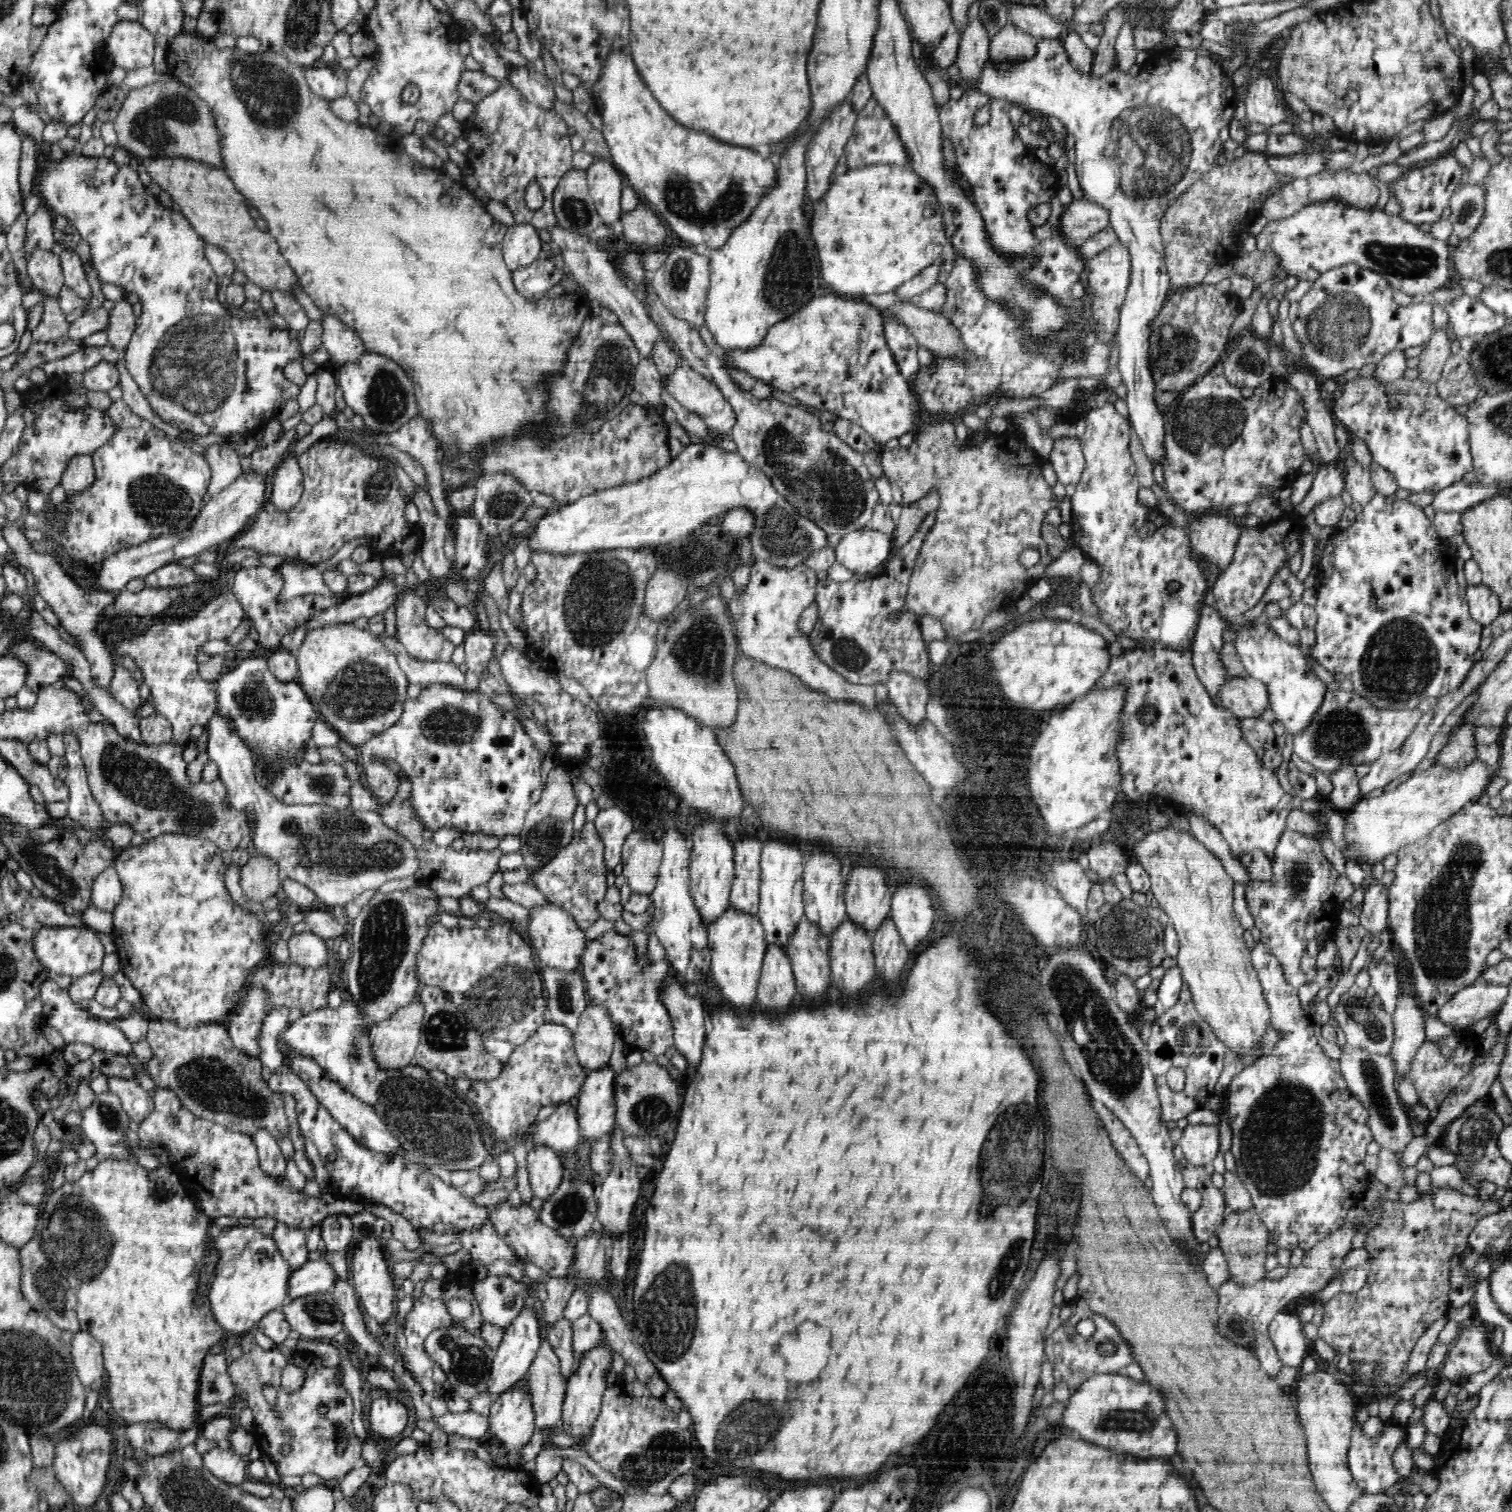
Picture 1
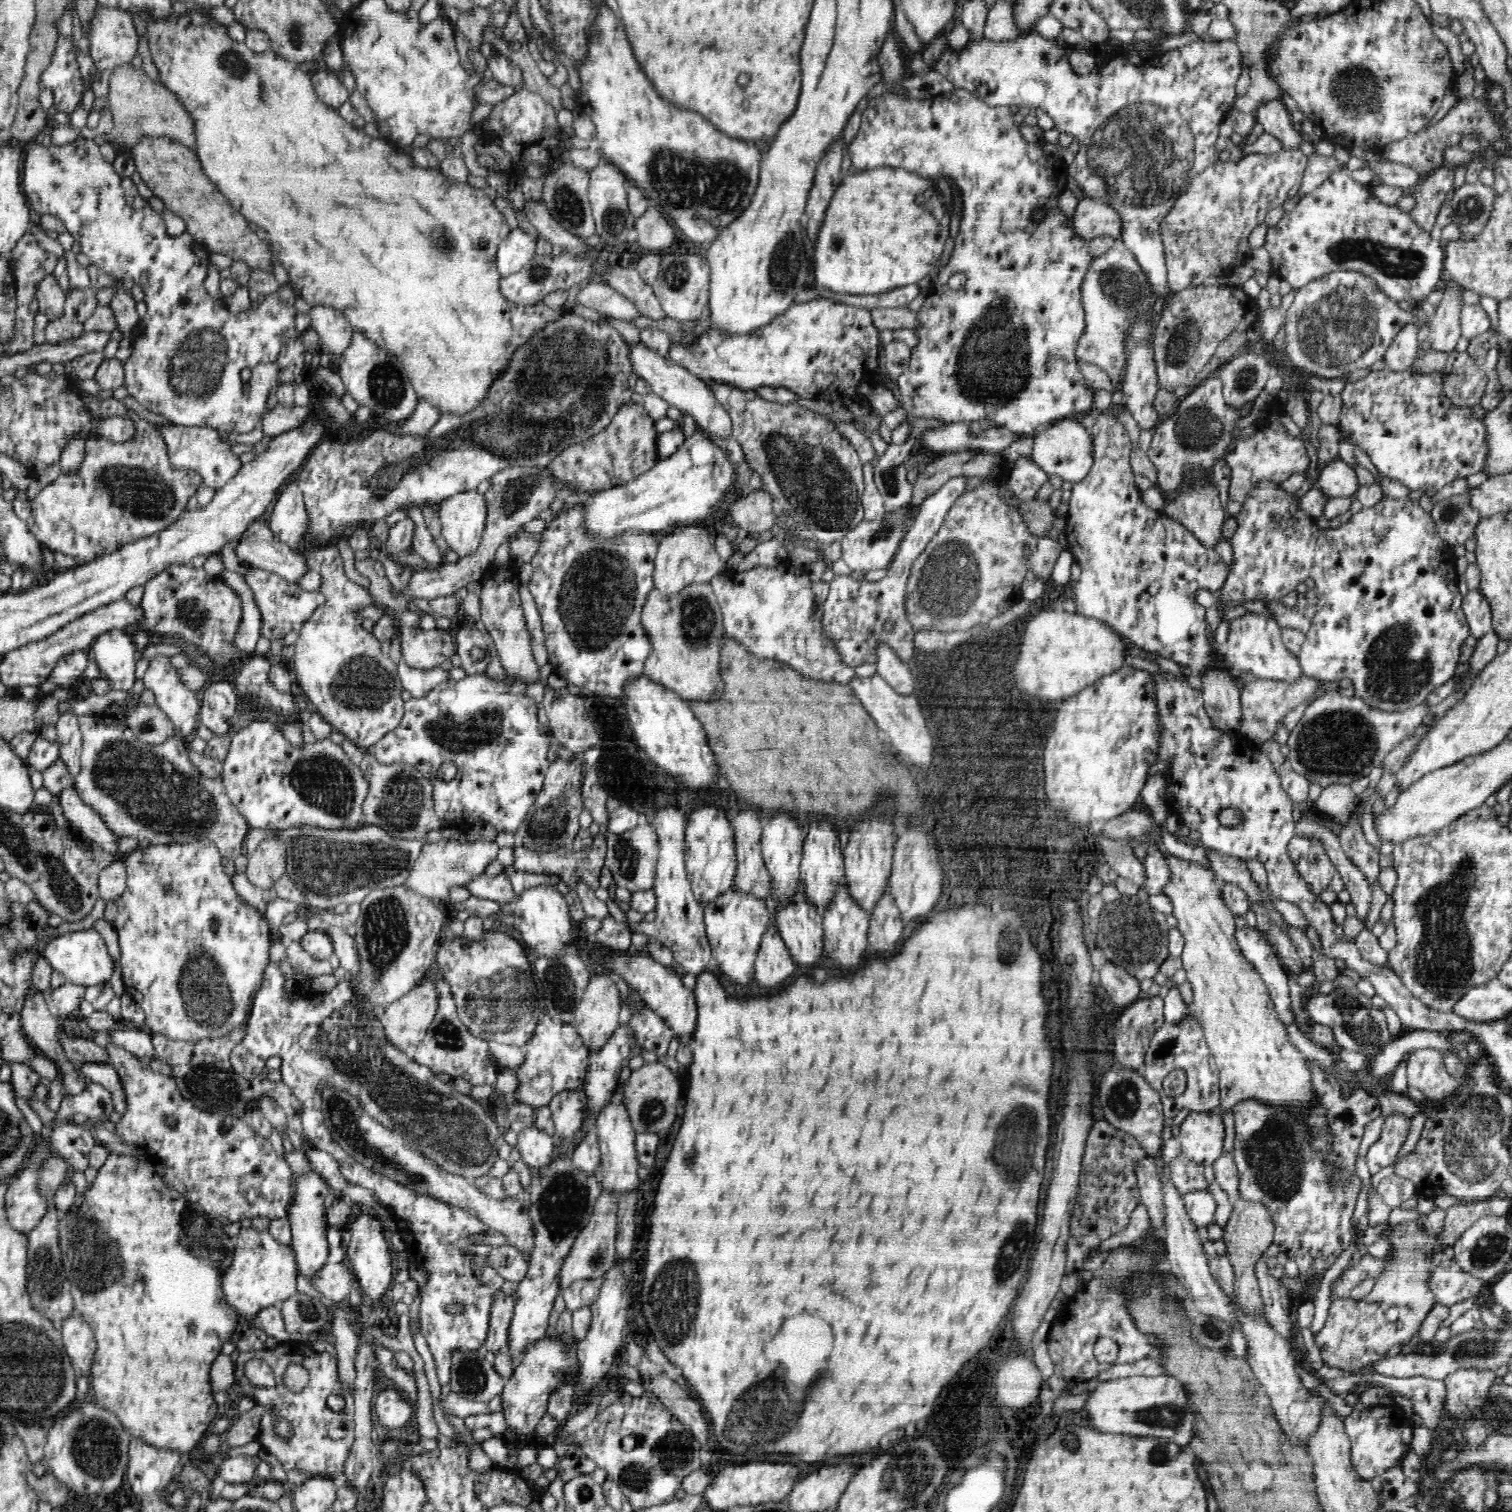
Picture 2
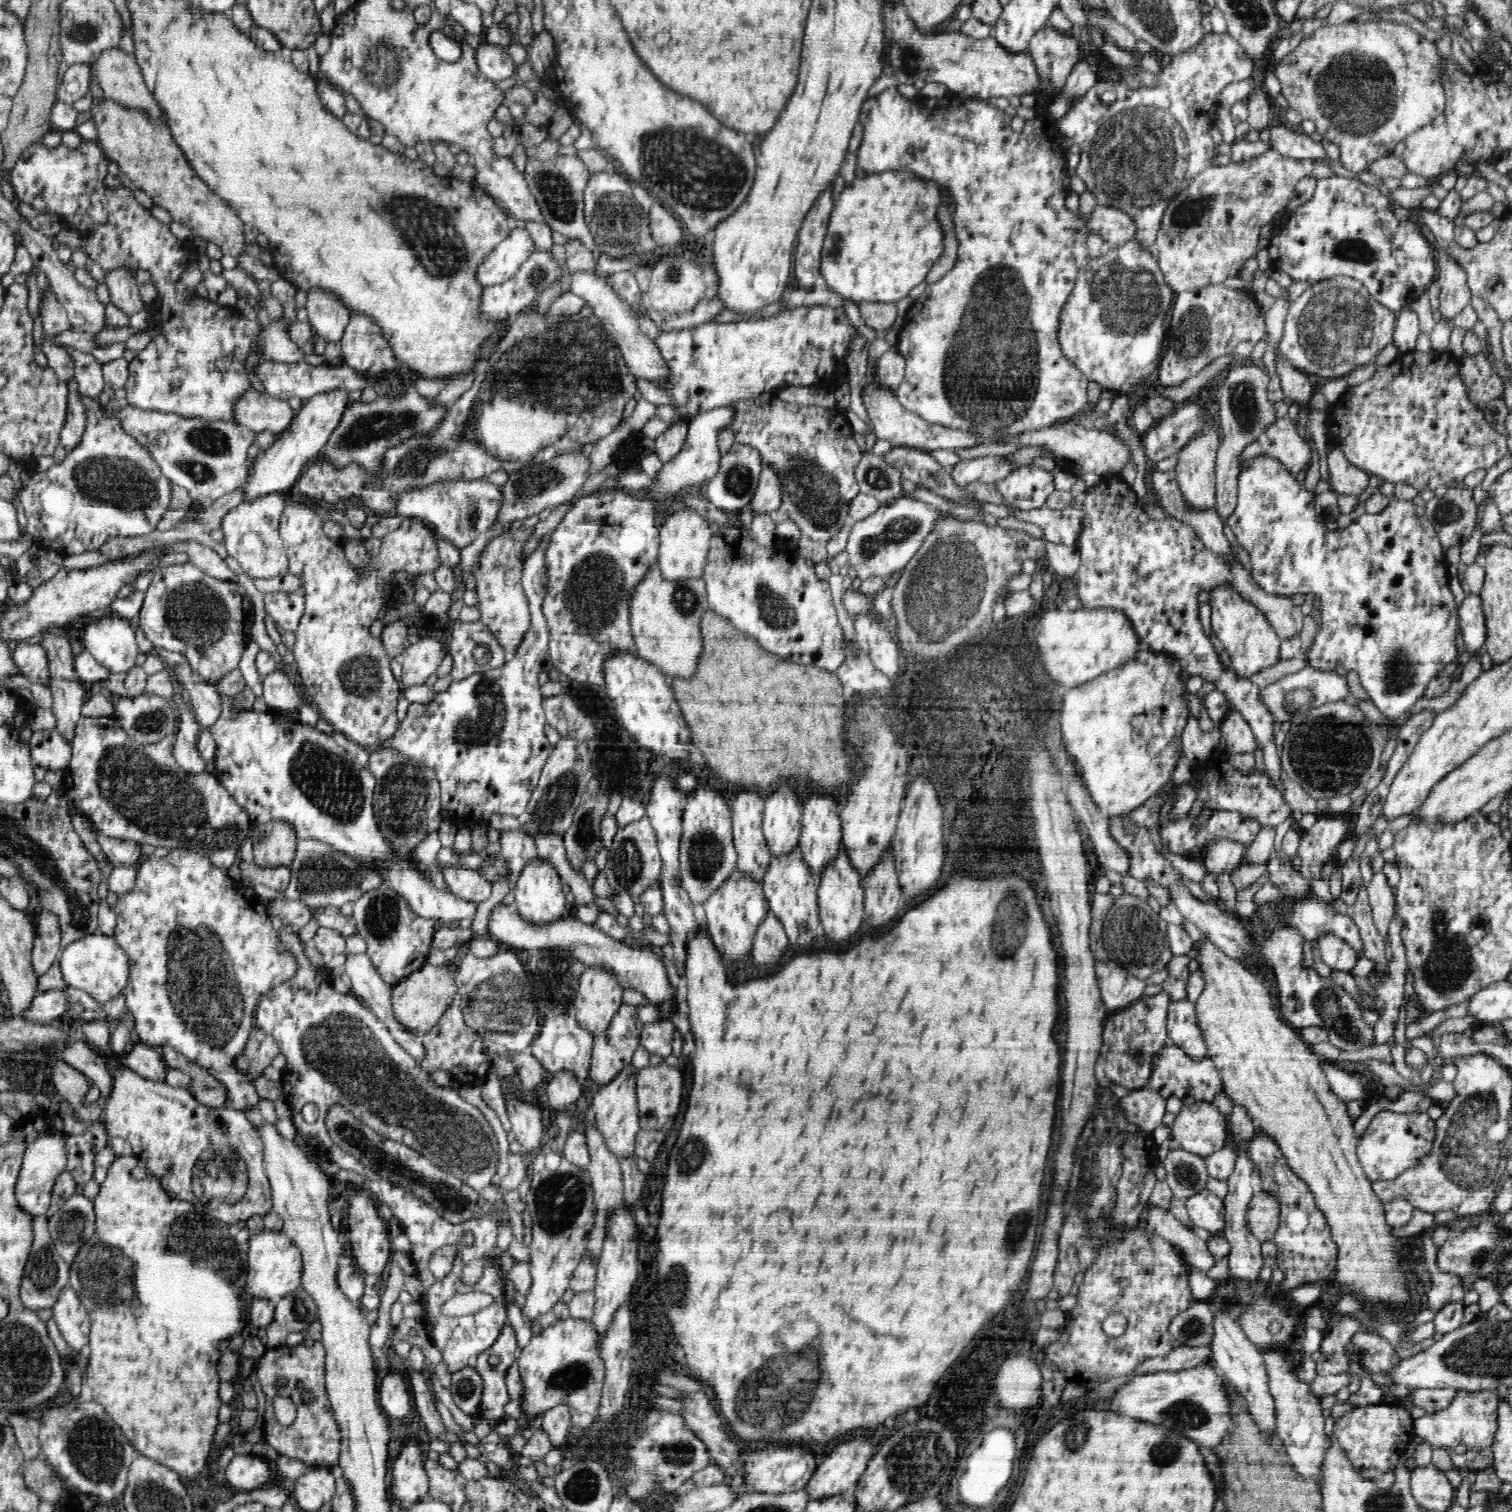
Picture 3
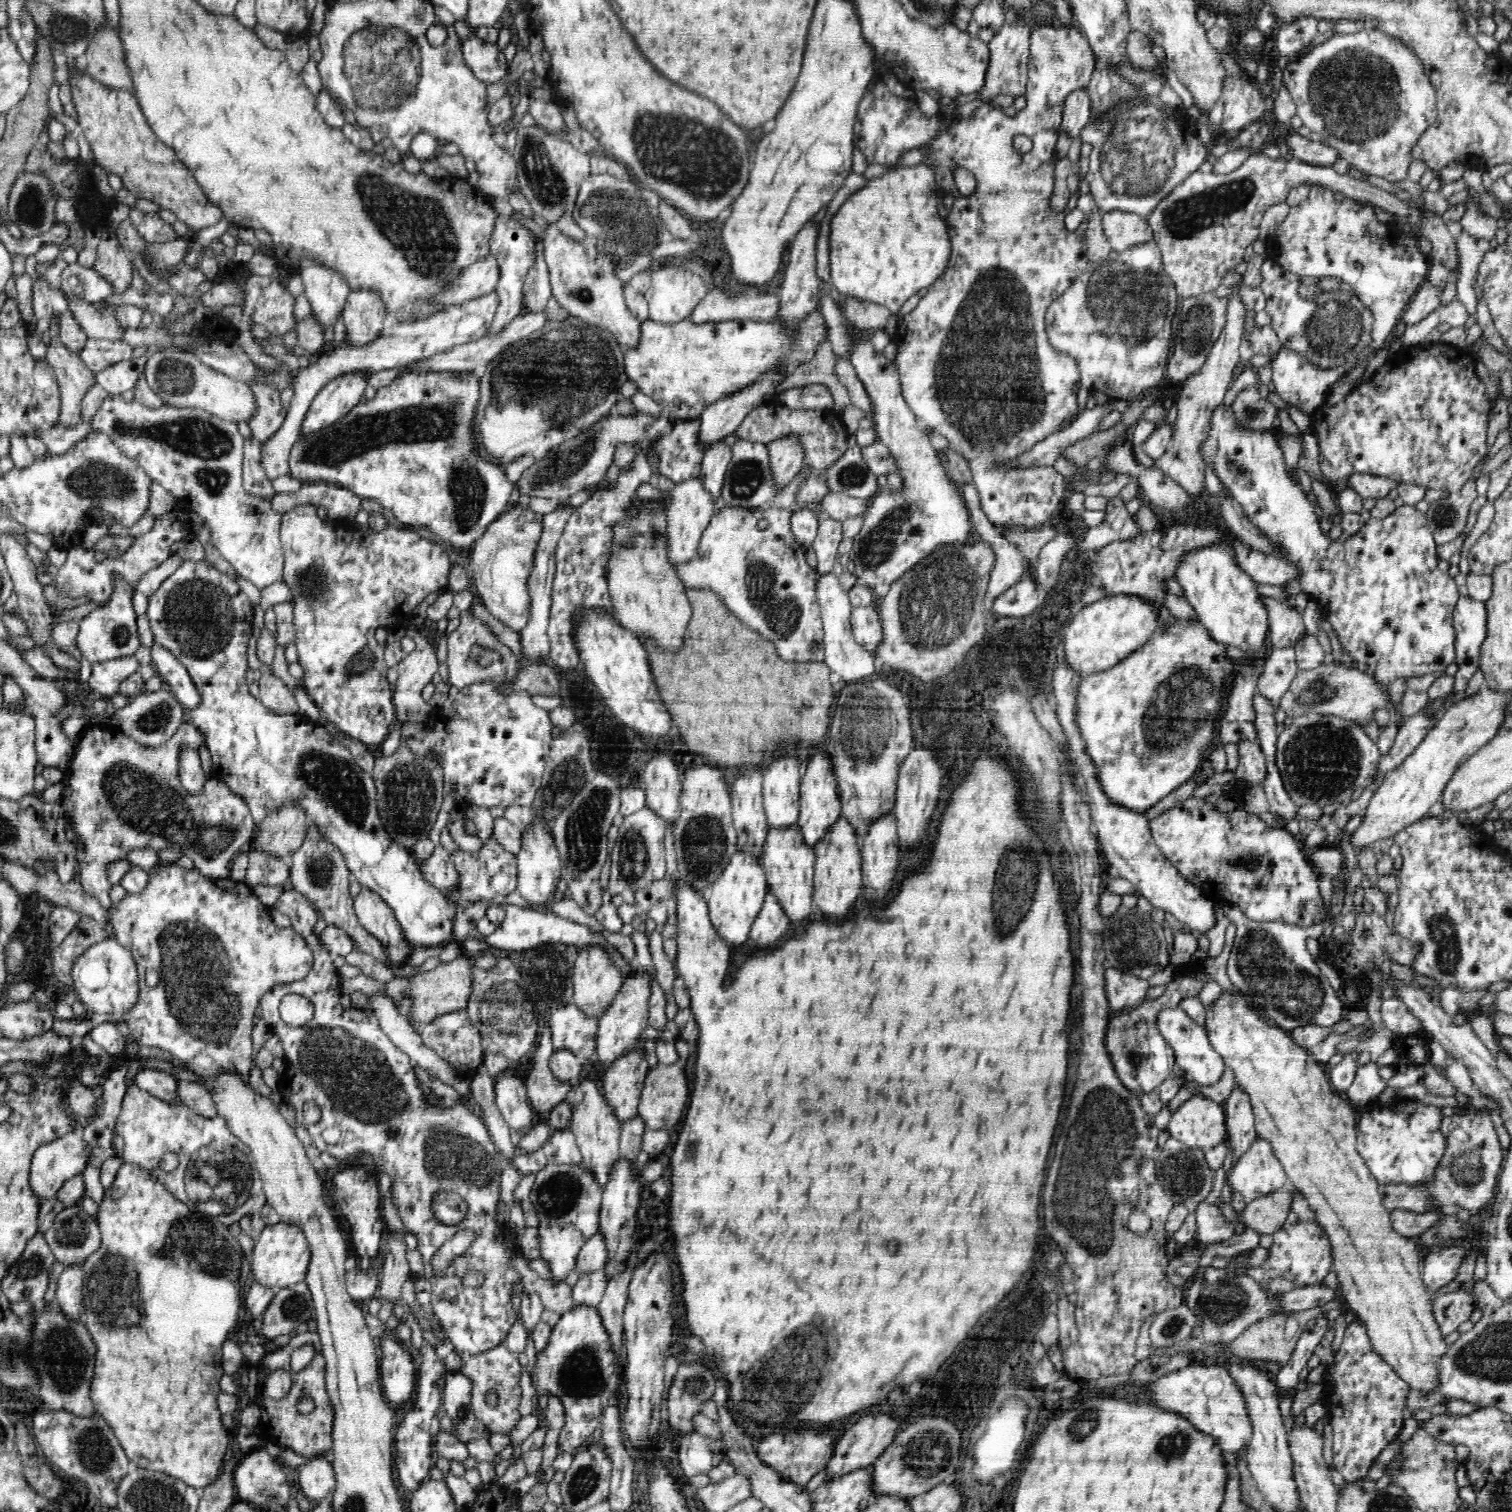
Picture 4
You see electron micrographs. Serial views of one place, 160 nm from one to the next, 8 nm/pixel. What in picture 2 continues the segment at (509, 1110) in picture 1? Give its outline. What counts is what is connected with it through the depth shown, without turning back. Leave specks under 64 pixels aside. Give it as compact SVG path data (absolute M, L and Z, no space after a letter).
M544 1016L526 1042L526 1059L517 1072L519 1081L516 1098L521 1105L548 1106L554 1096L560 1092L577 1091L584 1083L589 1064L590 1053L581 1043L581 1037L570 1024L556 1024L550 1016Z

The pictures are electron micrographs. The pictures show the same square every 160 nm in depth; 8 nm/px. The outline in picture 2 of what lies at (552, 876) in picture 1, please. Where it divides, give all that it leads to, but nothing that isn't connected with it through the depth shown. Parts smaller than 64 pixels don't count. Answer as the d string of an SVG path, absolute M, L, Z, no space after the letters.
M598 834L593 837L593 843L583 851L572 851L571 848L560 847L557 850L552 852L536 852L534 849L529 849L528 847L516 843L513 846L513 855L514 860L511 864L514 867L514 870L521 870L522 872L529 872L534 874L557 874L561 880L560 884L562 888L563 896L566 899L566 902L569 906L569 913L571 917L576 922L584 922L587 916L587 913L584 912L583 903L579 899L578 884L585 884L592 890L596 890L600 887L600 874L602 868L605 866L605 854L607 851L607 840L605 836Z

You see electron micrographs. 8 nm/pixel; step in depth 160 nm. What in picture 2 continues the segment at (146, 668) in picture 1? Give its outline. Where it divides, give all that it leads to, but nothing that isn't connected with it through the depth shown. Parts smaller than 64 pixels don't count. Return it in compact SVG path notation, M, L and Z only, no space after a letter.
M158 654L158 656L150 662L150 668L147 668L145 676L146 678L143 678L145 689L154 692L155 702L160 707L160 710L164 711L164 714L168 715L170 721L173 722L177 735L188 741L195 735L197 726L200 723L200 704L198 704L196 693L190 691L190 689L184 685L179 669L170 662L168 656L160 656L160 654Z

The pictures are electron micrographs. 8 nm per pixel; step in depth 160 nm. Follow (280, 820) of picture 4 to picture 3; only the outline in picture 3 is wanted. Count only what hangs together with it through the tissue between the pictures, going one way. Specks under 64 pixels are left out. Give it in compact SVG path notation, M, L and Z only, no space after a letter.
M277 821L260 827L252 826L248 839L253 844L254 862L258 867L266 869L290 866L299 842L289 824Z

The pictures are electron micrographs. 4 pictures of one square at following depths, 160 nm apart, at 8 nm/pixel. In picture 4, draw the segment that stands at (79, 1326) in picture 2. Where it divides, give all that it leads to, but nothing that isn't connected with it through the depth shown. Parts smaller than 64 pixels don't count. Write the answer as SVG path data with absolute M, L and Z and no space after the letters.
M81 1264L65 1267L57 1279L55 1302L67 1321L76 1320L84 1311L83 1286L84 1271L81 1270Z

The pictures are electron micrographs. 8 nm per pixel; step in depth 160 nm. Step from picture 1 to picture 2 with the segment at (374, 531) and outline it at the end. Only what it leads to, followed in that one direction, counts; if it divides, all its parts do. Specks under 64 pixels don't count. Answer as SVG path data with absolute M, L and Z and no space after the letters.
M564 315L558 322L548 323L542 331L538 332L532 340L532 344L528 344L528 348L524 348L524 352L520 352L520 356L516 356L516 360L512 360L512 368L504 370L504 380L500 380L500 384L496 384L496 388L492 388L492 404L488 404L488 408L478 408L464 416L452 416L452 414L440 414L438 422L423 435L392 435L383 429L373 431L360 444L344 444L344 440L318 440L317 444L312 448L312 452L305 458L304 464L300 464L298 472L295 474L297 484L304 495L305 514L307 514L307 525L303 531L308 531L308 540L312 547L310 548L330 548L333 545L340 544L340 540L349 541L352 532L359 528L371 530L373 524L380 524L380 520L385 520L398 508L406 509L412 504L420 506L424 504L437 504L441 500L454 496L455 494L471 491L476 489L482 480L490 479L497 472L511 466L536 466L536 468L544 468L554 460L554 458L568 448L570 444L582 443L583 440L596 436L609 426L614 415L619 411L620 407L630 405L632 403L630 396L634 394L634 386L639 376L634 371L634 361L631 360L631 353L628 350L629 345L625 342L623 336L611 324L607 322L586 320L580 315Z

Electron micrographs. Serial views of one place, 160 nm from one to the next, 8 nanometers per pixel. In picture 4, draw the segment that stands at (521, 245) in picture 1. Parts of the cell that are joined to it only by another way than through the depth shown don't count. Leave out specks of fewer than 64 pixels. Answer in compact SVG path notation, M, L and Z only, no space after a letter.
M489 253L484 259L464 268L462 274L458 276L458 279L452 282L452 284L448 284L448 288L436 296L436 301L438 301L438 303L444 303L447 310L448 307L462 304L462 302L466 302L466 300L476 300L476 298L480 298L480 296L490 294L496 288L498 279L500 278L499 272L498 257Z

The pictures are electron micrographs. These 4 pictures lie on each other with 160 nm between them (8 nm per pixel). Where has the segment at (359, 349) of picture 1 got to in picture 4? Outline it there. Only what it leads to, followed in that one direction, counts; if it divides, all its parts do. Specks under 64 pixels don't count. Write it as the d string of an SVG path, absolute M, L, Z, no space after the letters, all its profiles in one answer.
M302 262L297 273L302 278L304 294L310 303L312 316L321 326L334 326L343 312L349 293L348 283L336 271L316 262Z

